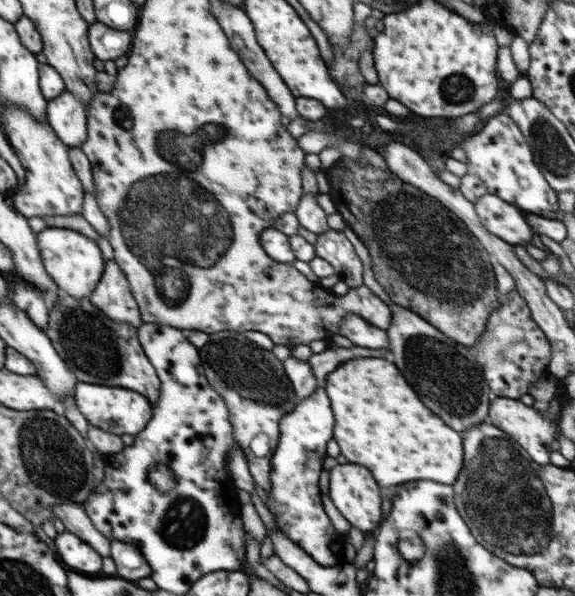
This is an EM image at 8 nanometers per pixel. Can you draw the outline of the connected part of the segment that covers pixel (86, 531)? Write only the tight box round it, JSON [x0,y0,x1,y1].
[53,503,110,557]

